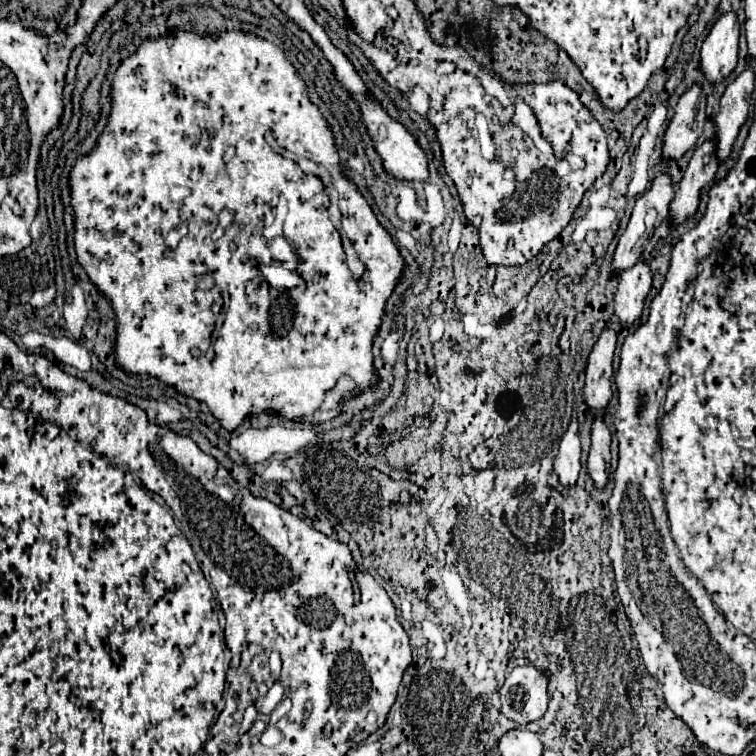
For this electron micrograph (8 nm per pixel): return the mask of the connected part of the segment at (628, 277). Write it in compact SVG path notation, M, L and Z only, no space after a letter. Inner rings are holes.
M645 261L627 269L619 277L619 287L615 293L615 315L623 327L633 325L643 315L643 303L651 289L651 271Z

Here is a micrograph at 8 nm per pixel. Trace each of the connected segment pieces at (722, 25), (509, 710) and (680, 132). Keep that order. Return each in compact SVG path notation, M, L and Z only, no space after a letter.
M725 13L701 47L701 69L707 81L723 83L737 67L739 53L739 23L733 13Z
M533 665L515 667L501 691L501 713L519 723L531 723L547 711L547 677Z
M699 85L687 89L663 135L663 161L677 161L695 147L705 125L705 95Z

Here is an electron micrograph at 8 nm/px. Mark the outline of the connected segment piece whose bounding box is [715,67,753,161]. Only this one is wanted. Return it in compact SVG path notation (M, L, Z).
M747 67L733 83L727 85L725 95L721 97L719 113L715 115L715 155L719 161L725 161L731 153L731 147L739 135L739 129L749 117L749 101L753 93L753 71Z

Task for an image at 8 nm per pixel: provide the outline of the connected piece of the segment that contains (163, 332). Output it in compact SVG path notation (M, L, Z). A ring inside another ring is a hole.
M191 31L189 33L169 33L169 37L163 37L159 41L145 41L135 55L127 57L119 65L119 69L115 73L115 81L113 81L113 109L111 109L109 123L107 123L105 131L101 133L97 147L89 155L85 155L81 161L75 163L71 177L69 177L69 187L71 187L71 205L75 211L77 259L83 265L83 269L87 271L89 279L97 285L97 289L113 303L113 309L117 315L117 345L115 345L117 367L125 369L127 373L153 375L153 377L165 381L167 385L177 387L181 393L207 403L211 413L221 421L221 425L227 431L237 429L241 425L241 421L251 413L275 413L275 415L289 415L291 421L323 423L323 421L333 419L337 415L335 409L333 411L321 411L321 405L325 401L325 393L329 393L337 385L339 377L349 375L353 379L353 383L357 387L363 387L363 389L379 381L379 377L373 373L371 347L373 347L373 337L377 333L377 327L385 315L385 301L389 299L391 291L395 289L395 285L401 277L403 259L401 259L401 253L397 251L397 247L393 245L391 235L381 227L381 223L373 215L373 211L367 205L367 201L363 199L363 195L357 191L357 187L347 177L343 177L341 161L339 161L339 155L337 155L337 149L333 143L333 133L329 131L317 105L313 105L309 101L305 81L297 75L297 71L287 61L283 51L279 47L275 47L271 41L265 41L265 39L259 39L255 35L241 33L241 31L223 31L215 37L199 37L197 33L191 33ZM171 187L187 187L191 191L191 195L187 195L183 201L173 203L169 197ZM275 193L281 193L287 203L299 203L299 207L295 207L295 211L287 213L285 237L266 239L262 232L274 221L274 212L269 212L269 210L276 206L273 204L275 203L275 196L273 196ZM329 201L337 203L339 217L331 215L331 203ZM223 209L231 211L233 223L229 227L225 227L225 233L221 239L213 241L212 234L218 225L218 217ZM179 223L185 223L189 233L179 241L179 245L175 249L169 249L163 243L165 241L163 231L173 229ZM341 233L349 233L347 237L351 239L355 251L359 253L359 259L365 265L365 273L359 279L355 279L347 267L345 251L341 245ZM289 239L297 249L297 261L290 261ZM257 259L263 264L275 263L285 267L285 269L299 269L303 283L293 291L291 289L287 289L287 291L273 289L265 281L261 281L257 285L257 277L263 277L259 271ZM205 273L215 275L215 279L213 279L215 285L211 287L211 291L201 291L197 287L197 279ZM221 291L227 291L231 301L229 301L227 317L225 317L223 327L219 329L219 337L215 341L215 359L209 361L209 359L205 359L205 351L209 347L215 319L221 311ZM193 347L197 347L201 351L199 357L191 355Z

